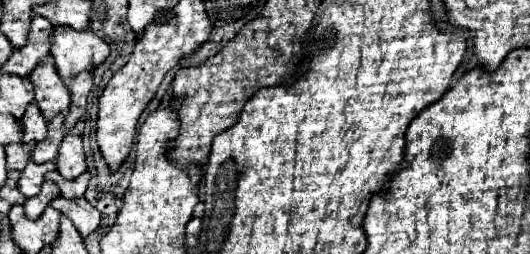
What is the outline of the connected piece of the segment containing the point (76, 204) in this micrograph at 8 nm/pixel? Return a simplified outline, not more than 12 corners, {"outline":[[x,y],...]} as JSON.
{"outline":[[54,199],[50,205],[74,223],[82,237],[100,225],[100,211],[86,199]]}

